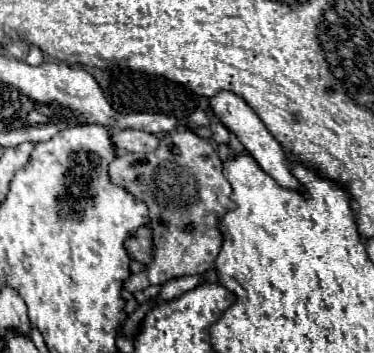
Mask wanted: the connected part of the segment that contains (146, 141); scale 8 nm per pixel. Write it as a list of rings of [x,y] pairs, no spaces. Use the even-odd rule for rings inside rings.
[[[124,129],[124,131],[116,131],[112,133],[112,141],[118,149],[126,149],[126,151],[134,151],[134,153],[152,153],[158,149],[160,139],[152,133],[146,131],[136,131],[136,129]]]

